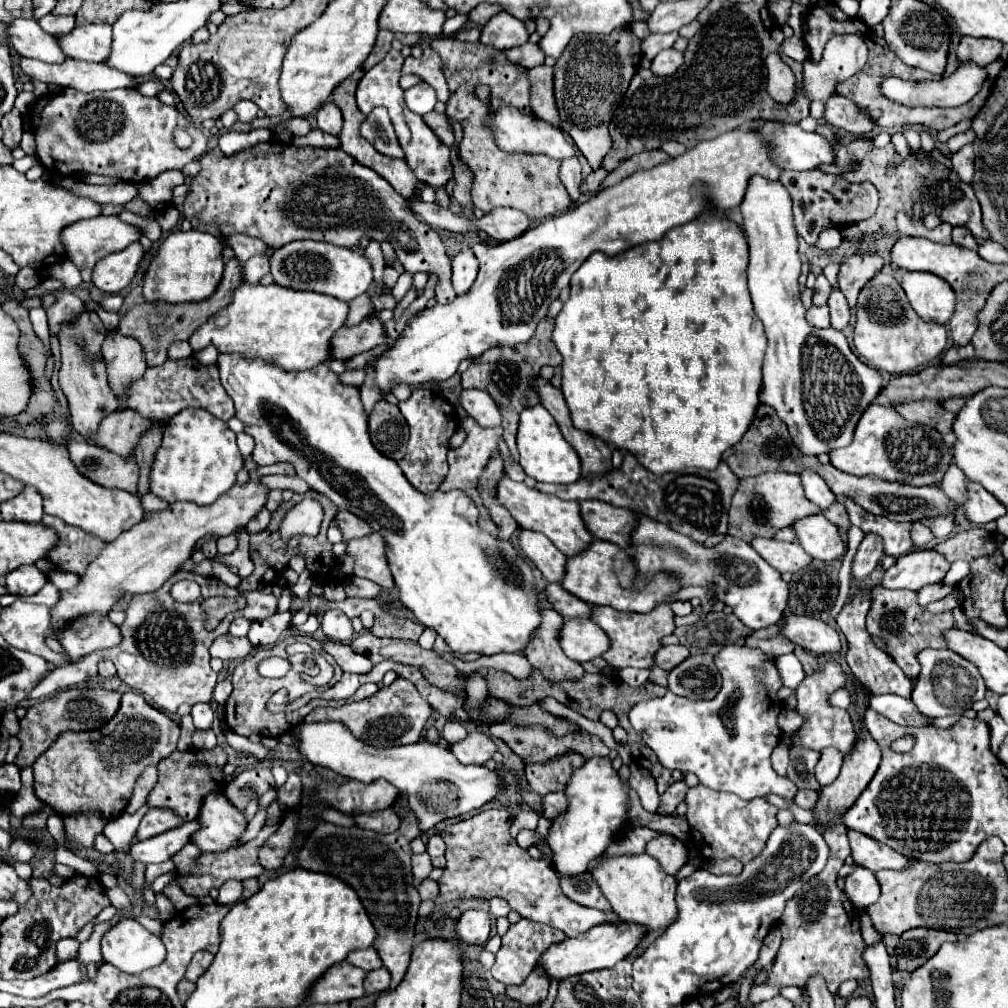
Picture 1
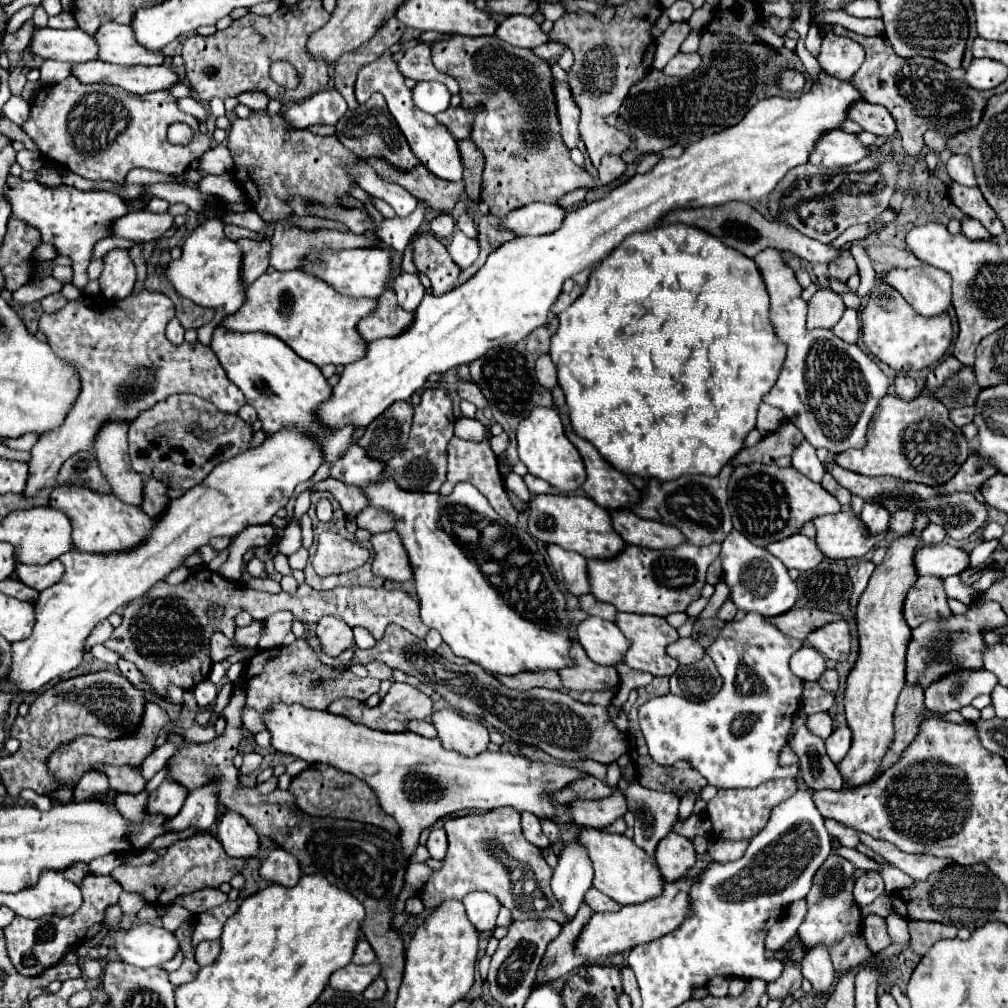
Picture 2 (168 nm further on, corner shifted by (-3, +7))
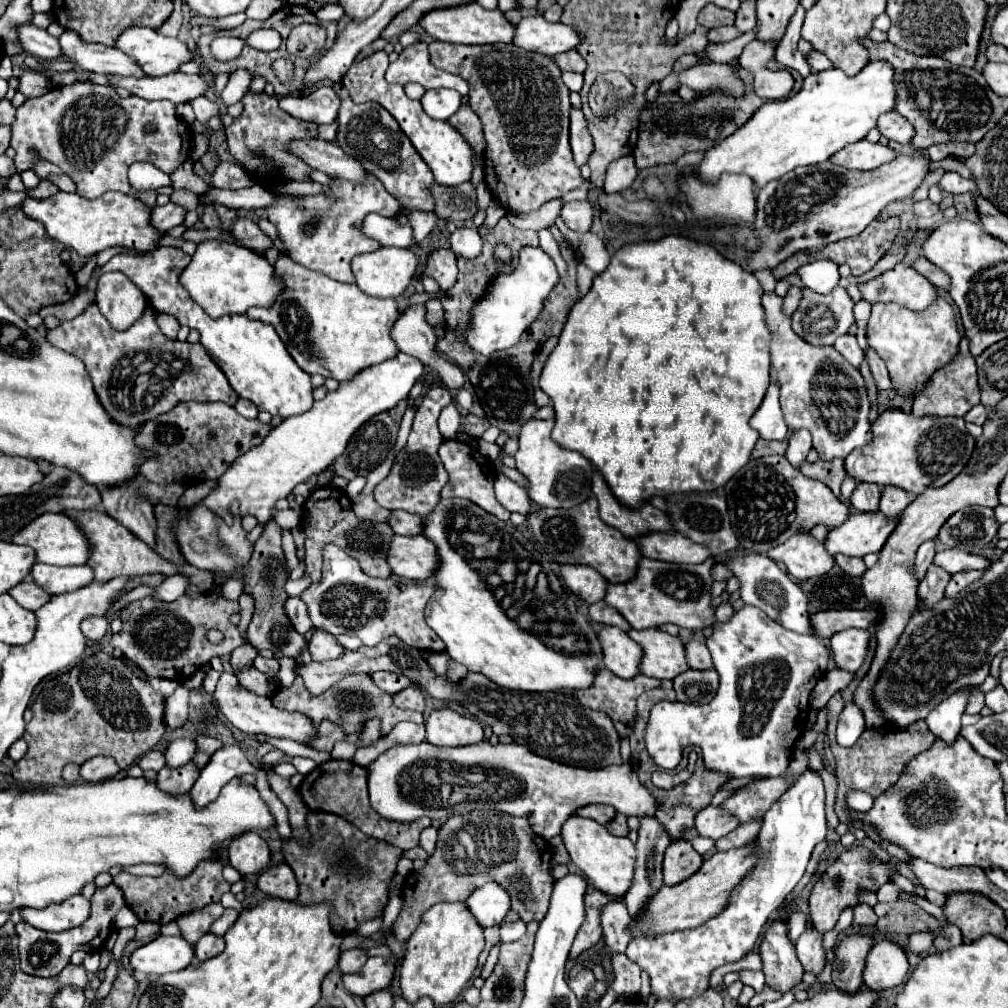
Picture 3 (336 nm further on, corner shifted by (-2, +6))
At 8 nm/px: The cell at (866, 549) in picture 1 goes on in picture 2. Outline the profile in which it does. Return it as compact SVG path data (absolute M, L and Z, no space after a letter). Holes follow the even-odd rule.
M868 501L868 503L864 503L860 519L866 523L866 527L870 529L872 535L878 535L882 531L888 531L890 513L884 509L884 505L876 505L874 501Z

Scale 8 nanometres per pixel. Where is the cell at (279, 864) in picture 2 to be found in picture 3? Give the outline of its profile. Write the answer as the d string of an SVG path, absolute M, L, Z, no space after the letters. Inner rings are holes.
M285 862L261 872L257 886L259 890L263 890L267 896L273 896L273 898L283 898L283 900L297 898L297 880L293 870Z

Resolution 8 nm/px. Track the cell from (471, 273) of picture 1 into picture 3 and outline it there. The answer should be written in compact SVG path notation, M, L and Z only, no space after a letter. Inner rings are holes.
M461 226L451 234L451 250L455 252L457 258L465 260L475 260L481 254L483 240L475 228Z

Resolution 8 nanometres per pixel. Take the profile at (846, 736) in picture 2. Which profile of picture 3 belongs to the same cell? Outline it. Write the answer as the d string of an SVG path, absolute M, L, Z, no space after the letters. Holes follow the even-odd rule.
M847 702L837 722L837 744L853 746L859 740L859 736L863 734L863 730L865 730L863 712L853 702Z

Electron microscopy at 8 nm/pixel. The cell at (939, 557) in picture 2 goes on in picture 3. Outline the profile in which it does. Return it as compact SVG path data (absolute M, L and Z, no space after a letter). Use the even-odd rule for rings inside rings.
M943 550L943 552L935 554L933 564L941 566L949 574L957 574L957 572L967 572L967 570L987 568L991 564L991 560L985 556L977 556L977 554L969 554L969 552L961 552L961 550Z

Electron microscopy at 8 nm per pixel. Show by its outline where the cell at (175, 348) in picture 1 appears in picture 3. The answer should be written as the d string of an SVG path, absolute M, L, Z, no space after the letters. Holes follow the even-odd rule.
M159 314L159 316L157 316L157 324L159 324L161 332L163 332L169 340L175 340L175 338L177 338L179 322L177 322L175 316L171 316L171 314Z

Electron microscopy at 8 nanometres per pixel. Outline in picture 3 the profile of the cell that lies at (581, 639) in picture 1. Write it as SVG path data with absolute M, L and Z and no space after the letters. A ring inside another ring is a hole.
M601 626L597 632L603 648L603 664L619 678L633 678L639 674L639 658L643 656L641 646L617 626Z

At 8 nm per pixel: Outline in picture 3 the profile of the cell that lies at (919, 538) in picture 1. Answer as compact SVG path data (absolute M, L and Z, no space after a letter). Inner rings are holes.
M885 486L881 492L881 512L887 518L897 518L901 516L901 512L907 508L907 504L913 500L913 494L907 494L901 488L895 486Z

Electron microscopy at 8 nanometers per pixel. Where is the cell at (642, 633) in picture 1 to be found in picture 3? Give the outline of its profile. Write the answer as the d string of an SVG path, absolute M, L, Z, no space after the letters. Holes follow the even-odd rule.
M631 628L627 634L643 648L643 658L639 664L641 674L659 680L673 680L689 668L685 660L685 646L677 636L671 636L659 628Z

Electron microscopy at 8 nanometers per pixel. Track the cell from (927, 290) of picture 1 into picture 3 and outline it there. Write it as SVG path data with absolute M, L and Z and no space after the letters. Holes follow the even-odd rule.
M897 264L895 268L869 280L859 290L871 304L895 302L913 312L929 308L939 298L939 290L907 264Z

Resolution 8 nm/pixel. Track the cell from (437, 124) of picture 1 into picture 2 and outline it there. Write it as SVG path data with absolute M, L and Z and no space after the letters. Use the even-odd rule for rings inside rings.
M448 107L446 111L438 113L436 119L448 127L448 131L456 137L456 139L470 139L472 133L472 125L474 125L474 117L482 111L482 107L474 107L474 109L466 109L466 107Z

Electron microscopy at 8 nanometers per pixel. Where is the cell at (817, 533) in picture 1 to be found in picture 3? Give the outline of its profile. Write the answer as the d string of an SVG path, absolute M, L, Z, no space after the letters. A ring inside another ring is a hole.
M881 512L851 514L847 522L829 530L825 538L825 548L831 556L859 556L863 558L869 552L879 552L893 532L897 518L887 518Z

